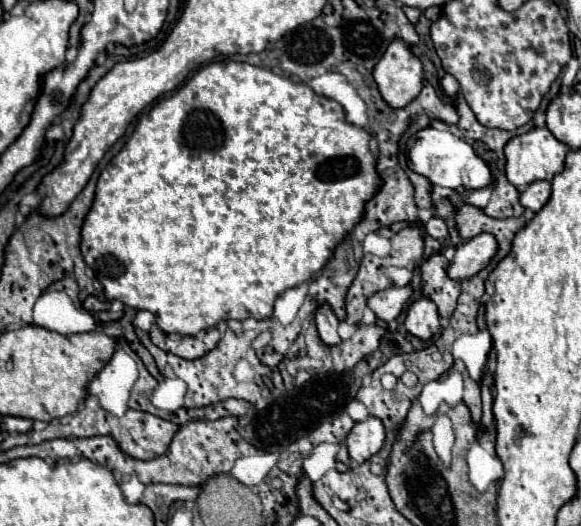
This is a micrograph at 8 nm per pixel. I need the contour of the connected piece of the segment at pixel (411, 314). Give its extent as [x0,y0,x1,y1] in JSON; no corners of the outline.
[405,299,441,341]

